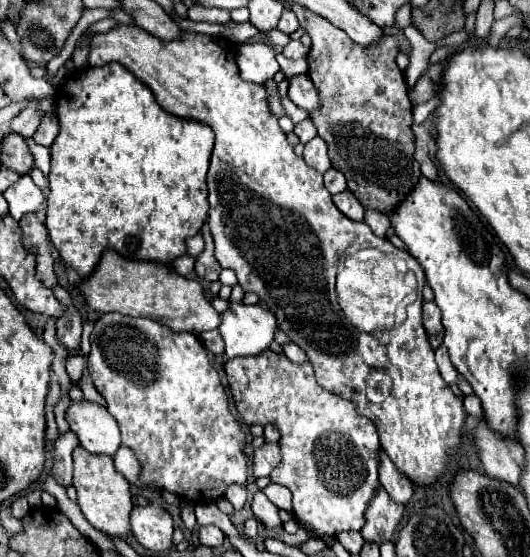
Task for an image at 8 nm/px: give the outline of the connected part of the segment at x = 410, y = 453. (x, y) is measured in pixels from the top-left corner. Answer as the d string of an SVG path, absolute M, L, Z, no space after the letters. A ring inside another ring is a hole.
M119 24L107 34L93 36L89 66L105 66L111 62L119 62L151 88L159 106L165 112L175 114L177 118L203 122L213 128L215 146L209 164L207 186L209 226L215 238L217 262L221 264L221 268L235 270L241 288L245 292L257 294L259 300L263 300L269 310L277 316L279 328L291 338L291 342L295 342L307 352L309 362L315 368L315 378L319 386L337 396L347 398L355 404L355 410L361 416L375 422L381 438L381 448L387 456L393 458L393 464L413 484L435 484L435 480L451 464L449 452L457 450L461 442L461 428L465 424L467 412L463 408L463 398L455 396L447 382L441 378L435 364L433 348L429 346L425 328L421 324L425 272L408 252L399 250L387 238L377 238L365 222L353 222L337 210L331 200L331 194L323 186L323 174L307 166L305 160L299 158L293 152L293 146L287 142L285 132L279 128L277 118L269 110L265 88L261 84L251 84L239 78L235 54L237 46L229 44L221 36L215 38L205 34L183 32L183 38L163 42L137 26ZM387 256L393 258L395 270L405 274L403 282L413 288L413 292L399 302L395 312L395 328L367 334L349 324L343 310L337 306L337 266L341 260L347 258L377 264ZM373 370L387 372L391 378L391 394L381 404L373 404L365 396L365 380L371 376Z

